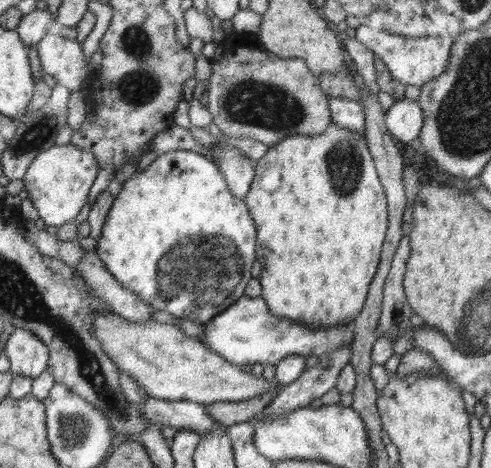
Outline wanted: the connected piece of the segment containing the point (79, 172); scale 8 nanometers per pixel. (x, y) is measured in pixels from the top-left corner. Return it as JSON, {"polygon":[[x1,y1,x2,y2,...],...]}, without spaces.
{"polygon":[[55,144,50,149,36,155,32,160,30,167,26,170,23,177,24,188,28,192,28,199,38,210,39,219,43,219,46,226,60,227,65,223,72,222,76,219,76,215,80,213,80,209,87,203,90,193,90,187,96,179,99,172,97,159,89,151,77,148,75,145,57,145]]}

